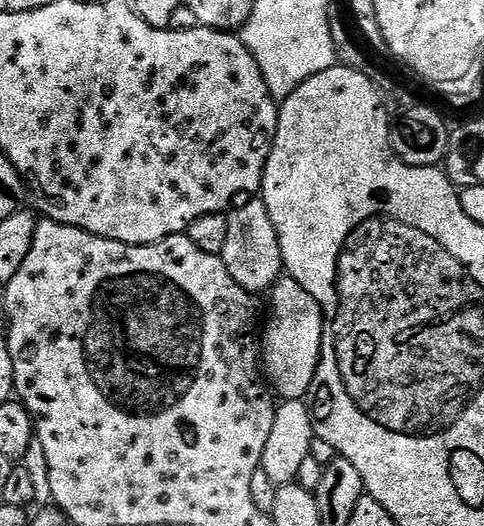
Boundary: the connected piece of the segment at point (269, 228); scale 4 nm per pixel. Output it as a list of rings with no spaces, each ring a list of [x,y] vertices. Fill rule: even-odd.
[[[252,197],[244,202],[241,202],[228,215],[230,230],[226,236],[226,249],[222,249],[220,258],[224,260],[226,269],[230,269],[230,277],[234,277],[234,281],[238,281],[242,289],[253,293],[259,293],[259,291],[268,293],[282,278],[284,271],[282,249],[278,245],[278,233],[274,221],[270,221],[270,213],[266,213],[263,199]]]

